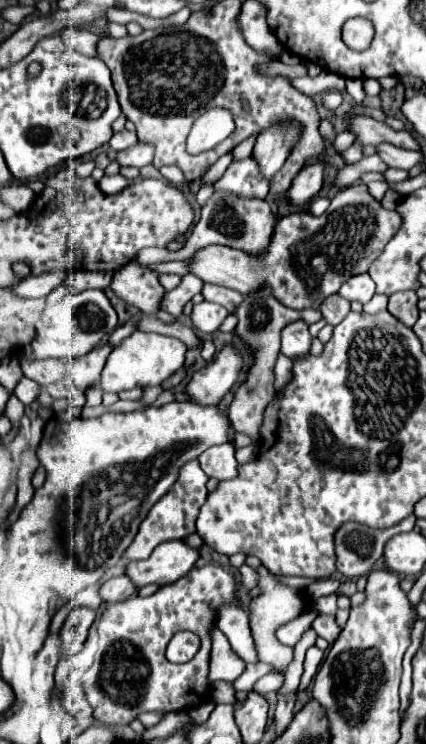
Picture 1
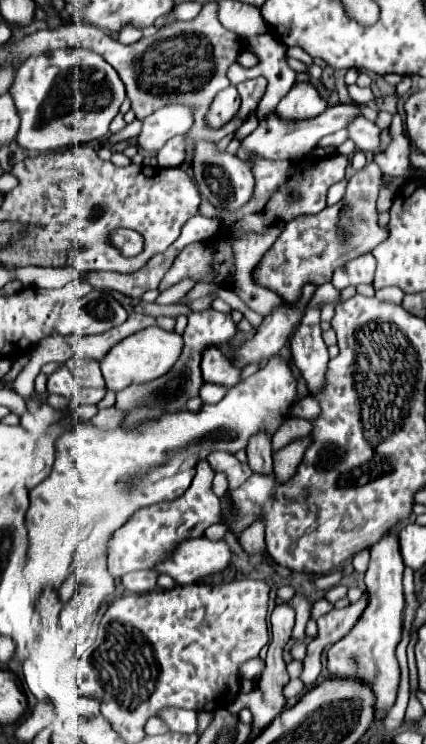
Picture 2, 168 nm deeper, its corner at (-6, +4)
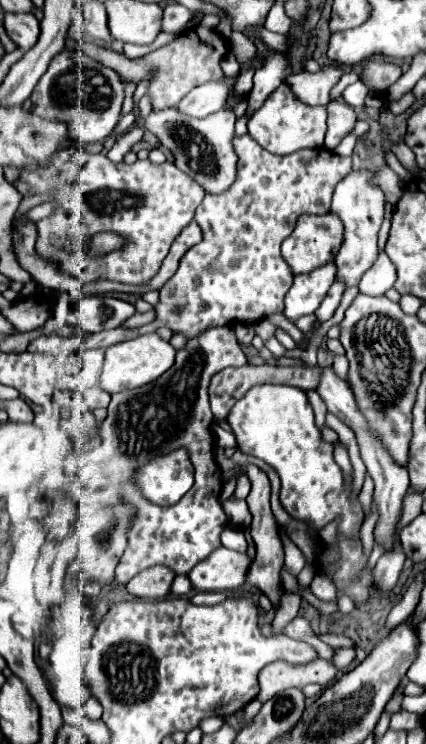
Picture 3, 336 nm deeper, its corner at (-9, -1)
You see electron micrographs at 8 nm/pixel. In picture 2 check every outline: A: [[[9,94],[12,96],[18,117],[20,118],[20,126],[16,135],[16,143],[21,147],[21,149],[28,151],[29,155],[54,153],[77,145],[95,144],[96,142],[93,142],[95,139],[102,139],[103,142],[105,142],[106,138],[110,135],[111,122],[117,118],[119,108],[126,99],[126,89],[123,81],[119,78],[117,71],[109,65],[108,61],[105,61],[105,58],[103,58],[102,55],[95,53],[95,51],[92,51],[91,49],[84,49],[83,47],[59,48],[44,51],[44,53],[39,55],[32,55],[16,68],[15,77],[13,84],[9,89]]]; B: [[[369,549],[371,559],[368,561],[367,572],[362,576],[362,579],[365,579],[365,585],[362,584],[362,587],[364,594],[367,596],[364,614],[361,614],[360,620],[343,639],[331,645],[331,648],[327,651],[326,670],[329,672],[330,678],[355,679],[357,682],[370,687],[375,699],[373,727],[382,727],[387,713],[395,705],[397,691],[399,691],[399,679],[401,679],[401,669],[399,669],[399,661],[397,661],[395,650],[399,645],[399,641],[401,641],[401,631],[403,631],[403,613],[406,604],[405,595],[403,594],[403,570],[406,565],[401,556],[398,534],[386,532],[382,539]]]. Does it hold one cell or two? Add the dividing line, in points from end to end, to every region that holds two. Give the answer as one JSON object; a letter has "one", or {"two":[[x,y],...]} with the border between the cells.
{"A":"one","B":"one"}

